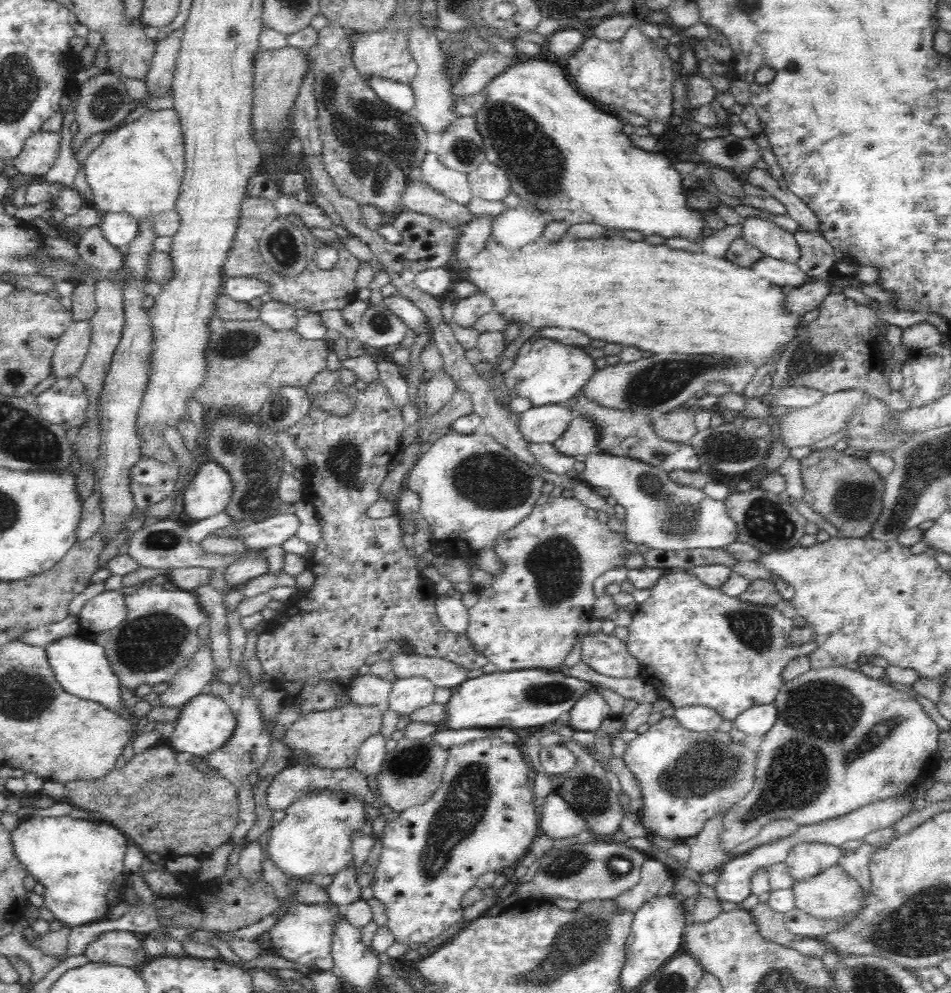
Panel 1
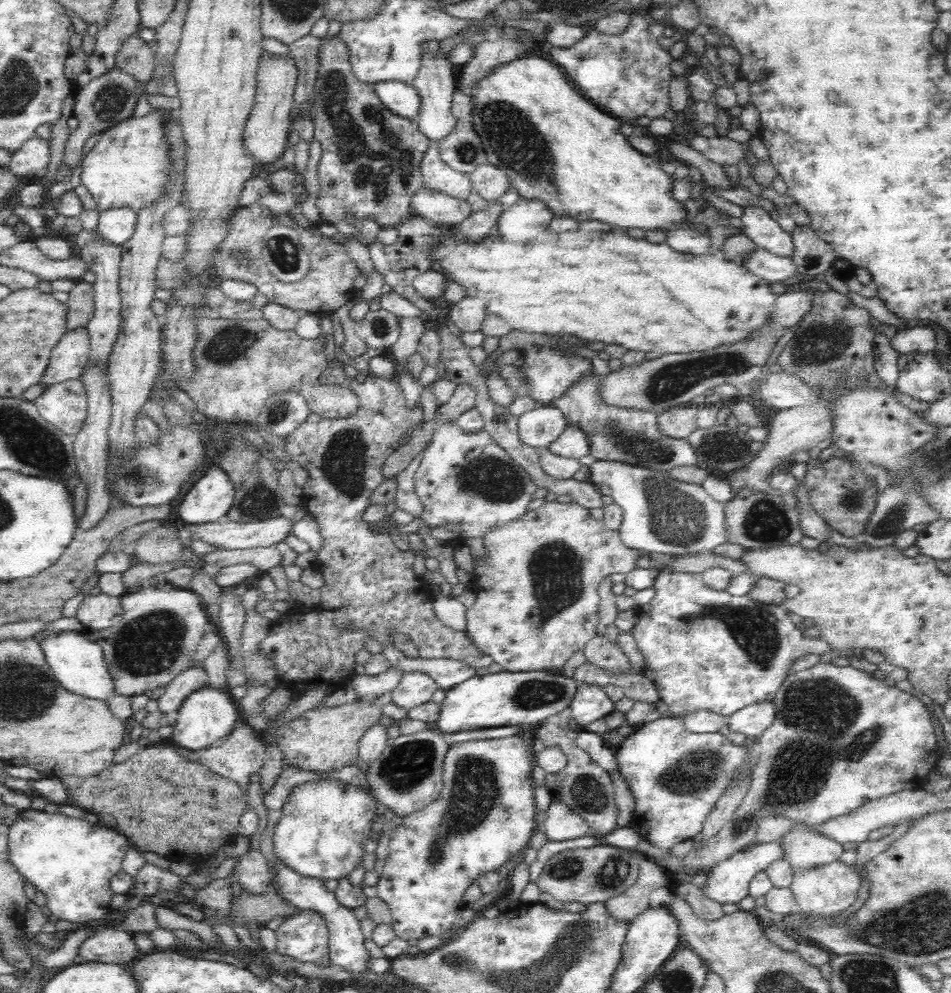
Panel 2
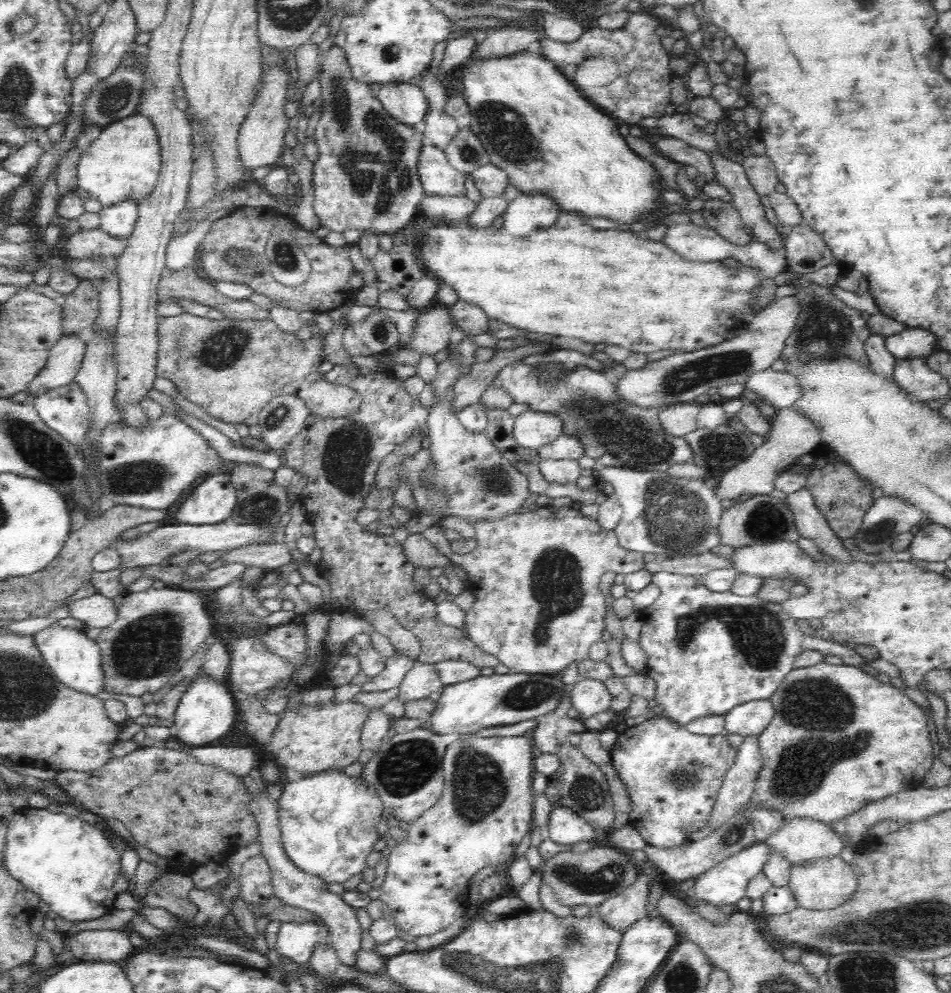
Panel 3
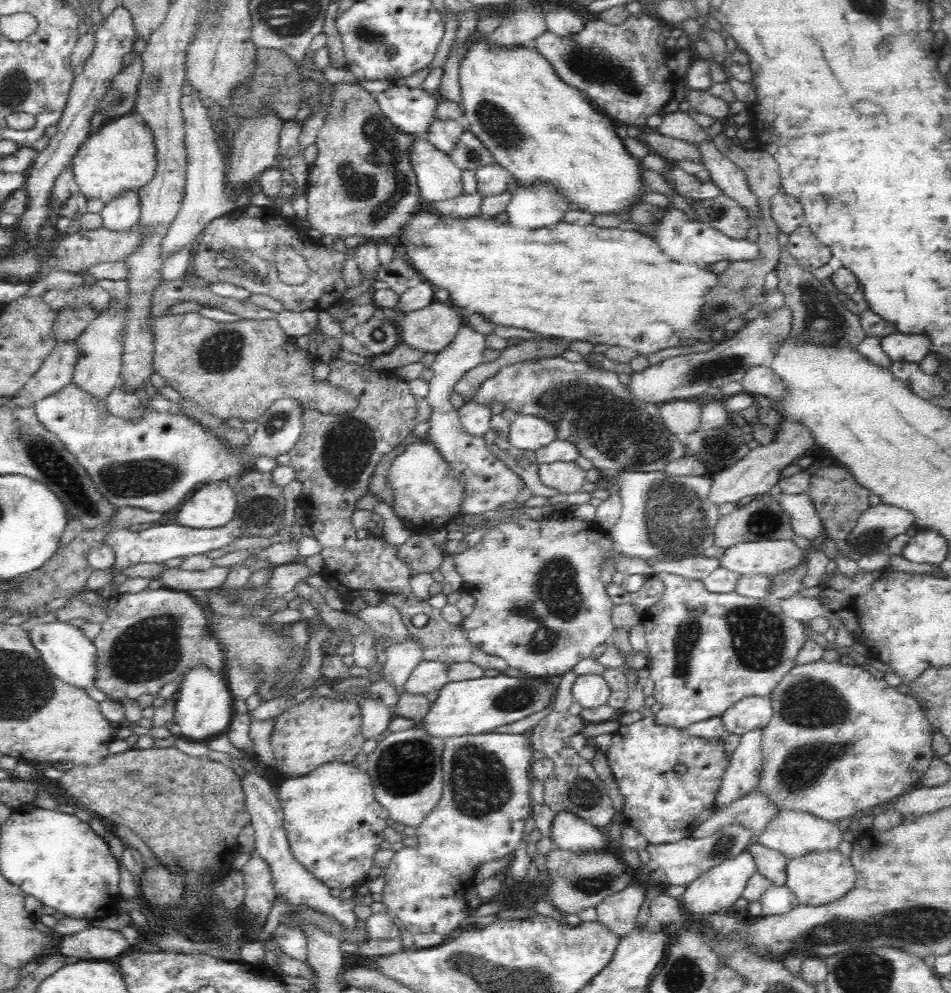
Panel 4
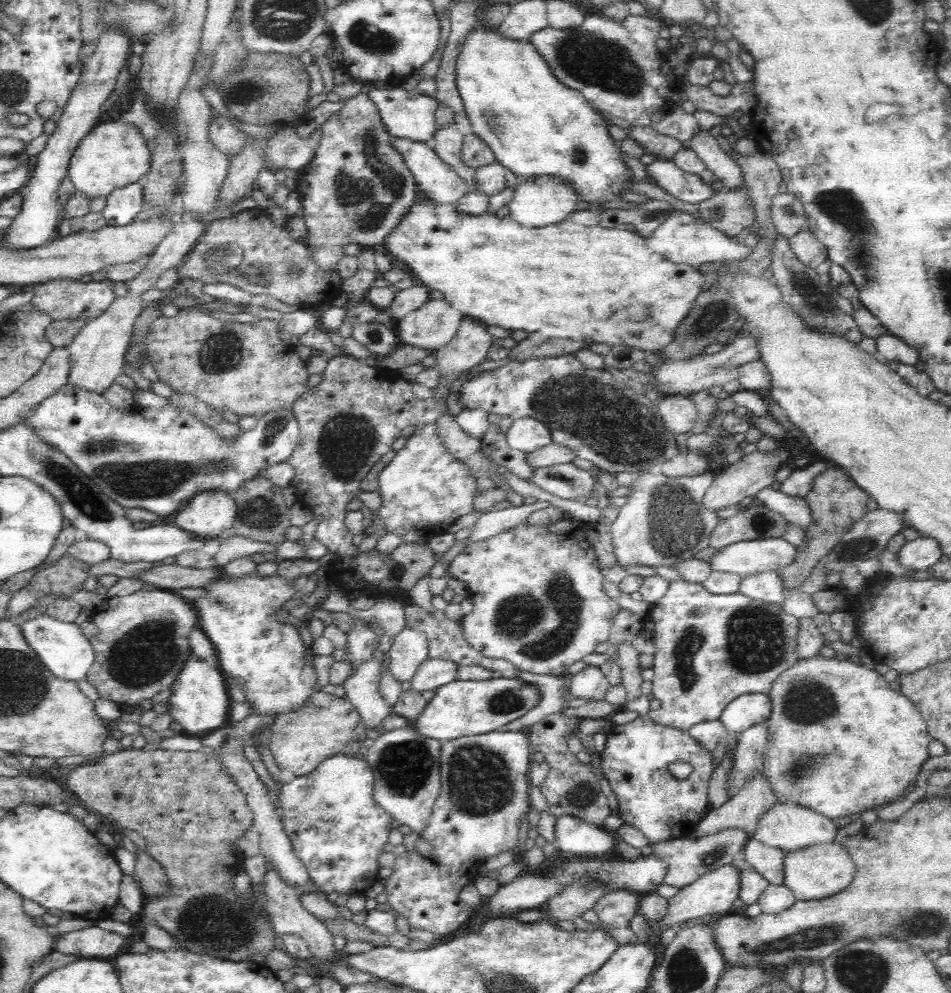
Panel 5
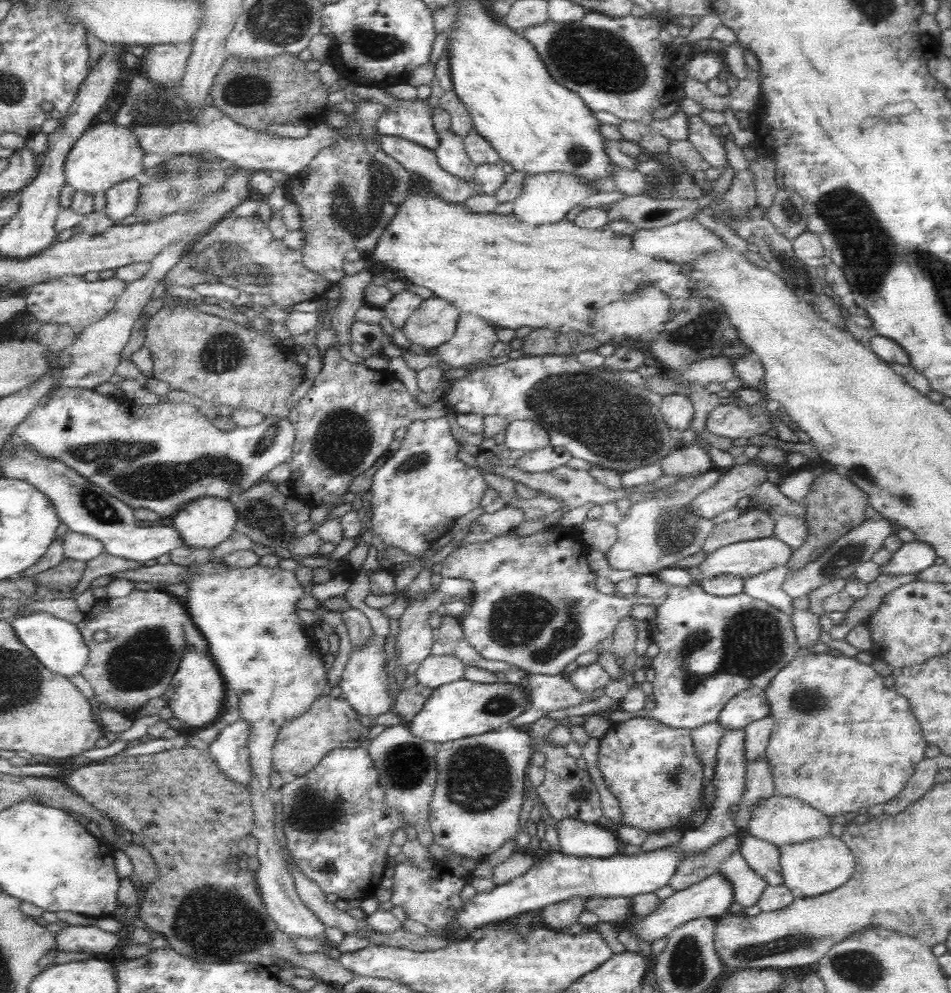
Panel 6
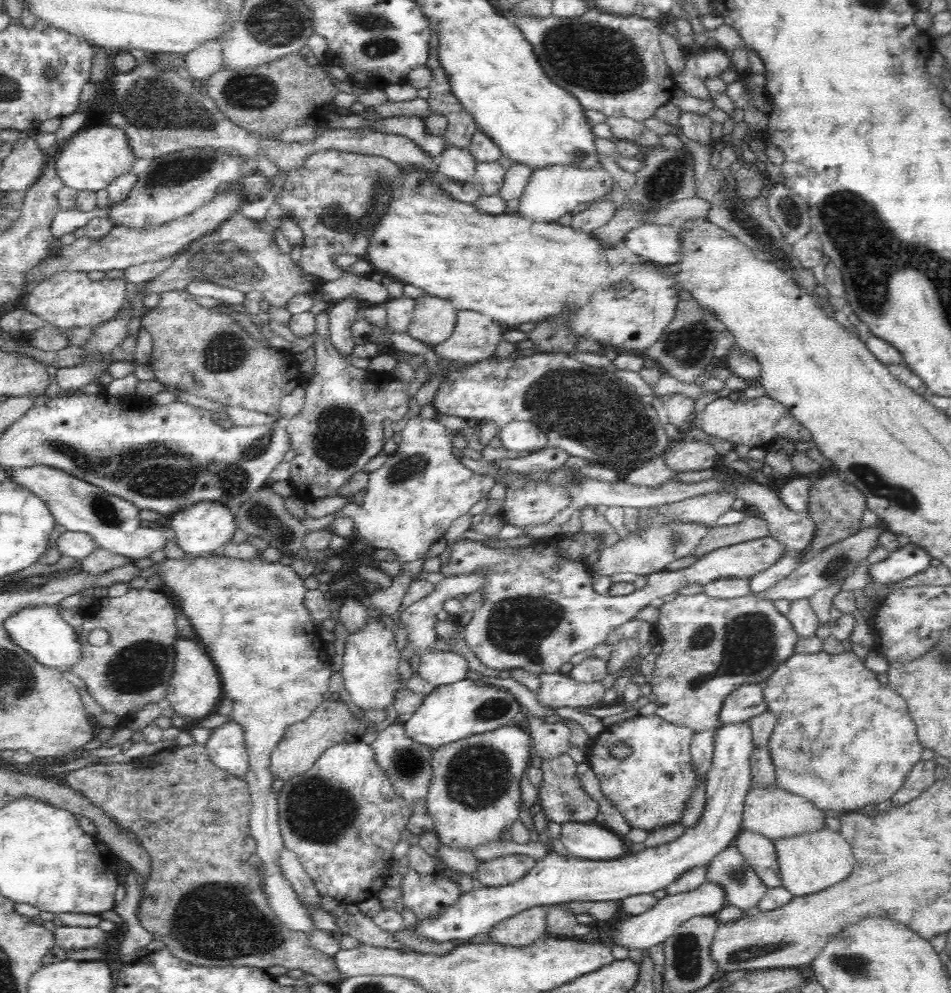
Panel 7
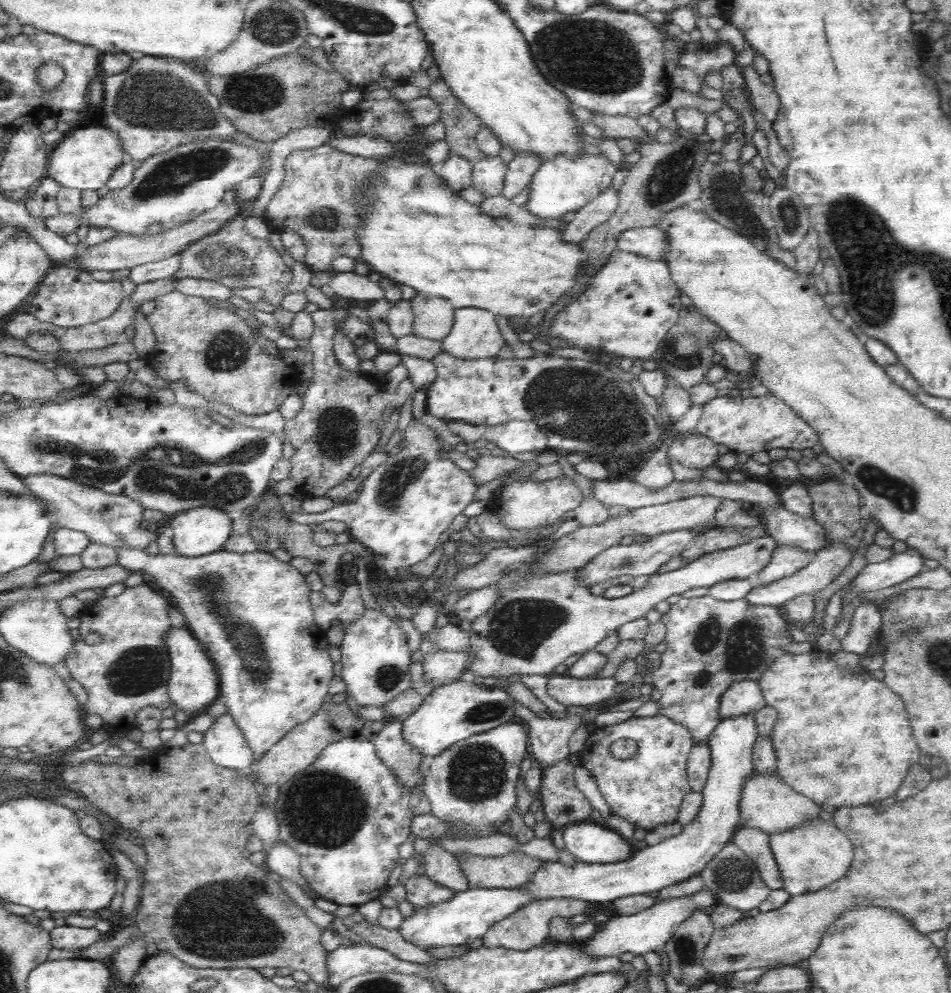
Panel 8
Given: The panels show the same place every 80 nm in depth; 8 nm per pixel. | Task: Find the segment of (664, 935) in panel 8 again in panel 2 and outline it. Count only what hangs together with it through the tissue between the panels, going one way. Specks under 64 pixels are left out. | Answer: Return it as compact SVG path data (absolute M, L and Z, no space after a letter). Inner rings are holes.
M781 839L766 844L753 844L745 850L738 851L731 858L718 861L717 864L708 871L709 878L702 887L708 898L712 897L722 904L732 904L744 900L749 895L749 882L758 872L765 871L772 862L784 860L784 849Z

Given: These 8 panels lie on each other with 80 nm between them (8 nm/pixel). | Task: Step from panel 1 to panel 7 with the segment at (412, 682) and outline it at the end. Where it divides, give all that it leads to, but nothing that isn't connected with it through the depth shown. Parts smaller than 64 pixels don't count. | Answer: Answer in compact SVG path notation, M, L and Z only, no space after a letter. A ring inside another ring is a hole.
M430 651L420 657L418 676L429 686L439 687L464 680L469 674L468 661L462 655Z

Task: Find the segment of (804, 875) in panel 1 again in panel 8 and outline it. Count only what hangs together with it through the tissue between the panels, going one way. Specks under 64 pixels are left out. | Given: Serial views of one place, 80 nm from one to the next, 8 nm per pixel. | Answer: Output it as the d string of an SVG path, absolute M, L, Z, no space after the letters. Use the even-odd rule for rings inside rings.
M754 773L747 786L744 786L742 800L740 800L741 827L756 829L768 836L786 832L815 821L822 811L820 805L816 805L806 796L798 795L788 787L780 777L774 773L771 775L758 775Z

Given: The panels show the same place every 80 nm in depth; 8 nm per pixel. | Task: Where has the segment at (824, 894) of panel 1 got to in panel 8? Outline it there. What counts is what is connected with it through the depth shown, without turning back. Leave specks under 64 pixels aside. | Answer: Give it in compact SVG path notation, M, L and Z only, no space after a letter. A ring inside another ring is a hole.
M816 819L811 823L769 836L770 848L781 873L782 889L791 897L826 888L850 871L853 846L833 822Z

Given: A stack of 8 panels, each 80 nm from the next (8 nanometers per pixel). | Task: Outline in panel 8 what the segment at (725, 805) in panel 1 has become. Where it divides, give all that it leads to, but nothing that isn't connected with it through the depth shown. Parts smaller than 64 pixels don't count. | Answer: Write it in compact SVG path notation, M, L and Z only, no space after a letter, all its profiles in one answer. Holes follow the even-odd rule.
M662 715L634 716L591 733L579 754L579 763L592 773L611 813L618 814L635 827L650 830L658 824L676 822L684 798L693 792L688 780L688 760L693 744L693 737L684 725L675 724ZM617 740L634 741L638 746L637 753L628 760L614 758L610 746Z

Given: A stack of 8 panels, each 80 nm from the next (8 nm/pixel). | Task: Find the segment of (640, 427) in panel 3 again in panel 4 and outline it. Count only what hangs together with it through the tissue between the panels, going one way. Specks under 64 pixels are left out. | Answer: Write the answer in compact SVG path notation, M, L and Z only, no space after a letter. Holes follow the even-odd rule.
M550 357L541 361L524 361L509 364L499 370L494 378L486 380L476 392L474 402L489 405L495 399L504 402L505 408L516 410L519 414L532 414L544 417L555 424L557 438L565 438L576 445L580 454L592 460L600 472L614 476L616 472L654 472L664 471L667 464L683 459L686 447L683 437L672 434L659 418L659 407L638 401L630 395L626 385L621 384L618 375L588 363L571 363L562 357Z

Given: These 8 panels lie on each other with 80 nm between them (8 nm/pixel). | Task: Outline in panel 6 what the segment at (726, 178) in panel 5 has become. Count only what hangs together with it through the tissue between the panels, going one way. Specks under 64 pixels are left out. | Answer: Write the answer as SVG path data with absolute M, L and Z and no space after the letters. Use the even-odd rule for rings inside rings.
M698 115L689 116L689 135L687 138L694 149L708 163L710 168L724 169L731 167L726 158L726 150L720 142L720 137L715 137L712 127L704 123Z

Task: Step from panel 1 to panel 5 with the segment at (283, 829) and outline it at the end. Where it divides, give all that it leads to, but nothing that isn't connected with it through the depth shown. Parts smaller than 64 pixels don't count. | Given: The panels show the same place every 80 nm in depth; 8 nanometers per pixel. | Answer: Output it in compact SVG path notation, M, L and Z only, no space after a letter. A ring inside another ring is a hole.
M338 754L307 776L280 784L279 811L295 856L323 892L364 895L375 881L378 857L394 820L373 798L374 779L365 760Z

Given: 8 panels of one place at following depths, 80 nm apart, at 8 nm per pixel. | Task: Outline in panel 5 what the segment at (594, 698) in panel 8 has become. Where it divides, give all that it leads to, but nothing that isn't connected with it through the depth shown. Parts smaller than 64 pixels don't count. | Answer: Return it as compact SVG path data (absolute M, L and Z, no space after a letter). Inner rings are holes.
M516 670L516 678L537 686L541 692L540 702L528 714L506 724L501 729L502 732L523 732L524 728L530 728L530 726L538 724L543 720L543 717L554 714L554 712L560 712L560 708L566 702L562 676L544 676L524 672L524 670Z

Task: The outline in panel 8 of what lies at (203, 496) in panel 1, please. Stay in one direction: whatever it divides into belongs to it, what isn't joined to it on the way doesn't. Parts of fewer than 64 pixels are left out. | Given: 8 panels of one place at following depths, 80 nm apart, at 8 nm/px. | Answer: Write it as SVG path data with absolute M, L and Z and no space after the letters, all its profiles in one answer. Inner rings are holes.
M200 506L174 515L171 528L175 552L194 557L222 550L233 532L231 516L213 506Z

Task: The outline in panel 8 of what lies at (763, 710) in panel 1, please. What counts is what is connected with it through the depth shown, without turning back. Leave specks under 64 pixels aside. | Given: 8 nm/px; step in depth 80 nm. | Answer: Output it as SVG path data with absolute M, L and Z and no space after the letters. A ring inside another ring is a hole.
M743 680L732 684L724 692L720 699L719 715L722 720L730 720L737 716L753 715L766 705L759 683Z

